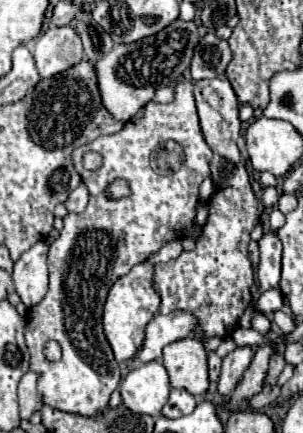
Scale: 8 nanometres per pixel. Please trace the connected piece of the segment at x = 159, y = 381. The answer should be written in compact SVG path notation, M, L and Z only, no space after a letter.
M146 362L128 372L120 384L122 404L136 414L160 416L170 392L166 368L160 362Z

